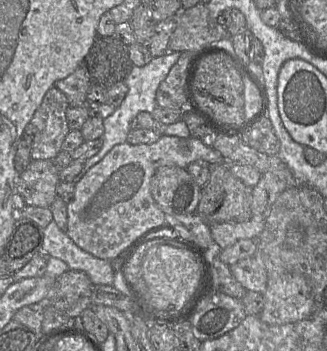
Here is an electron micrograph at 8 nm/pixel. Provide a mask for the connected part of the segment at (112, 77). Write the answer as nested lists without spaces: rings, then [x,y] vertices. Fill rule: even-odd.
[[[115,32],[111,36],[101,36],[93,41],[80,65],[86,68],[91,85],[109,89],[116,83],[125,81],[135,66],[129,56],[129,46],[116,38]]]

